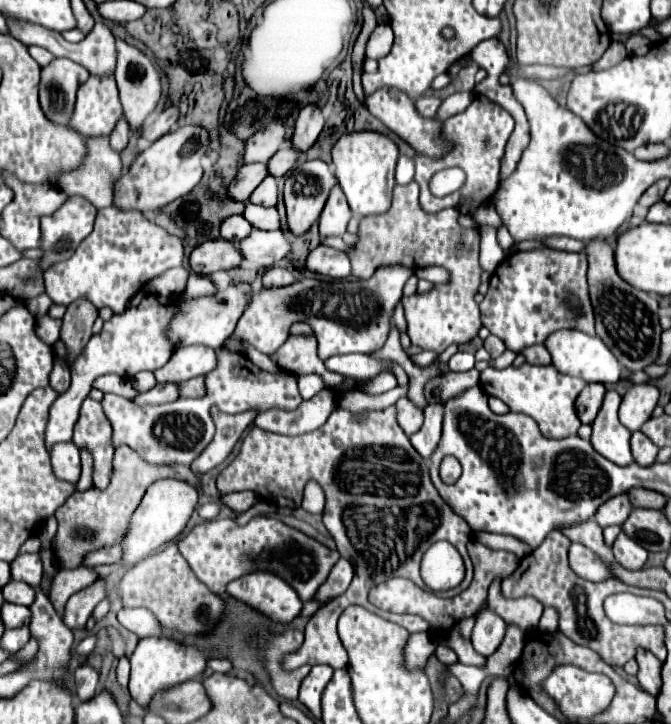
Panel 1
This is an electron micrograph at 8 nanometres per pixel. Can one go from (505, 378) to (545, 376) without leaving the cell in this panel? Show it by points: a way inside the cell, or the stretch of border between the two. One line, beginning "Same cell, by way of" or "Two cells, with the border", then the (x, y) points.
Same cell, by way of (529, 401), (550, 383)

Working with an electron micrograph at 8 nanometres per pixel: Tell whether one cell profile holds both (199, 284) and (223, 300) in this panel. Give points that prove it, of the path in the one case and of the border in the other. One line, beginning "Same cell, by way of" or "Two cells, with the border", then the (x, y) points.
Two cells, with the border (168, 329), (169, 322), (172, 322), (172, 319), (181, 311), (181, 306), (187, 300), (213, 296), (213, 294), (217, 293), (218, 286)

